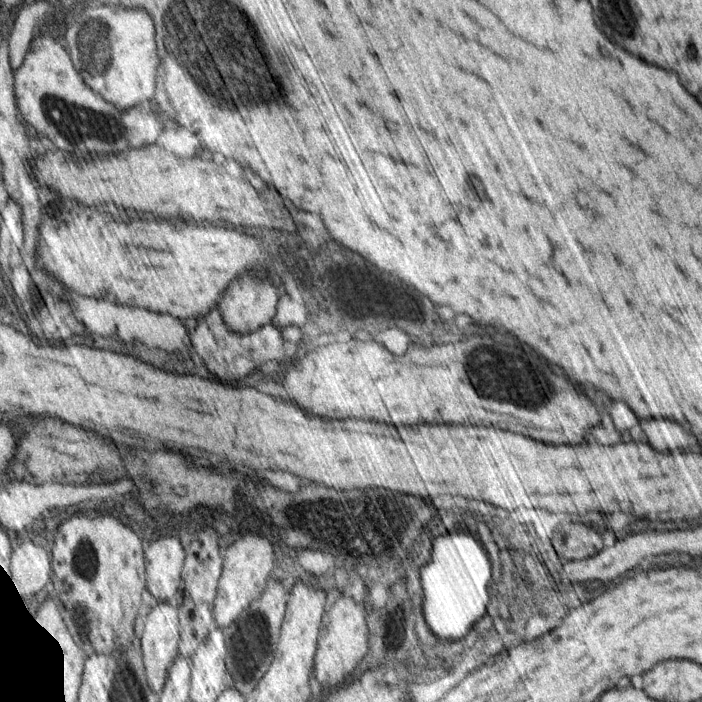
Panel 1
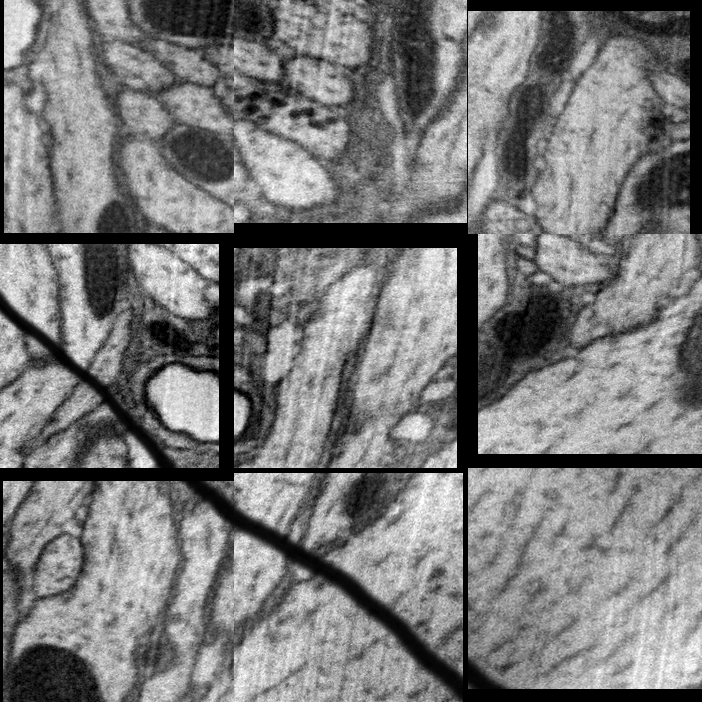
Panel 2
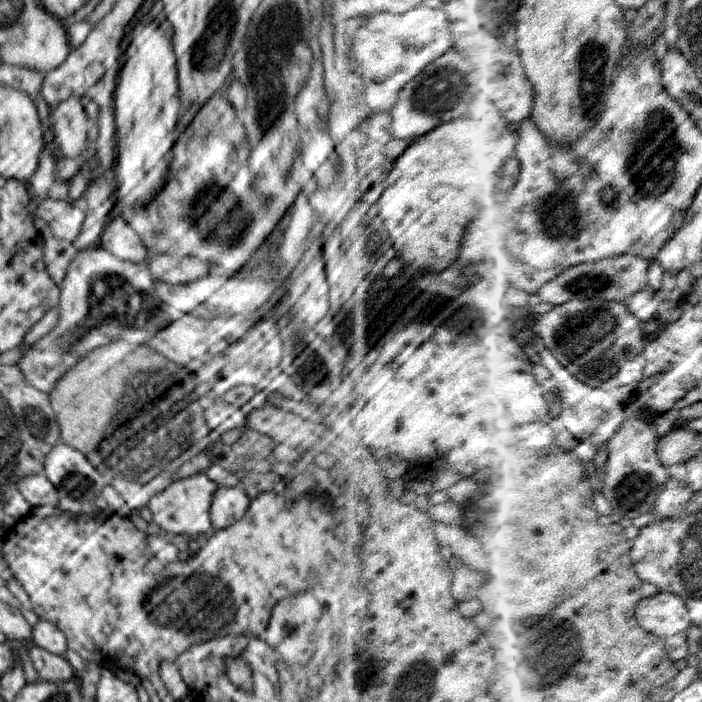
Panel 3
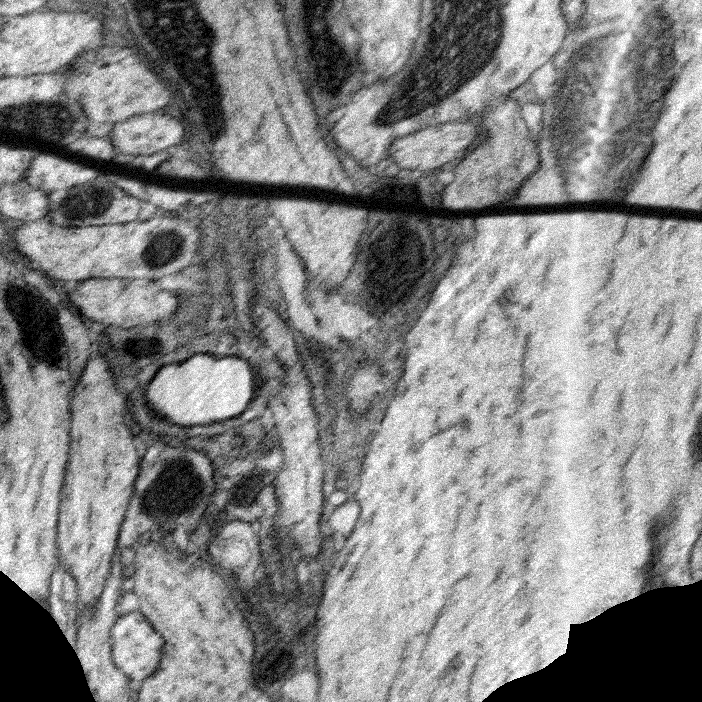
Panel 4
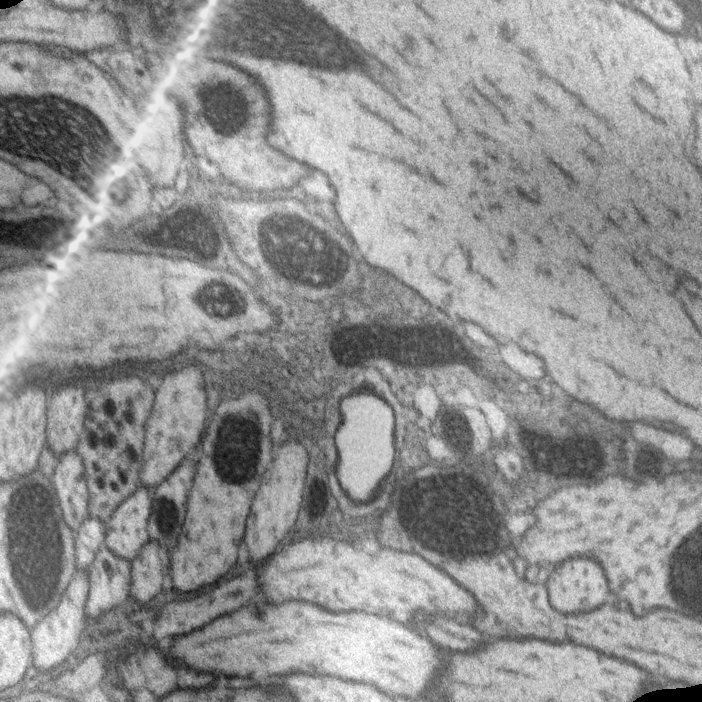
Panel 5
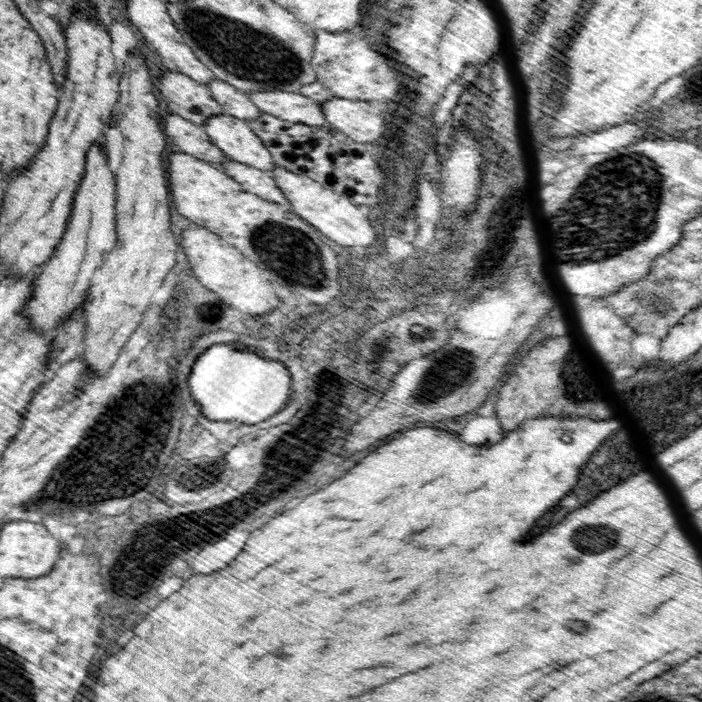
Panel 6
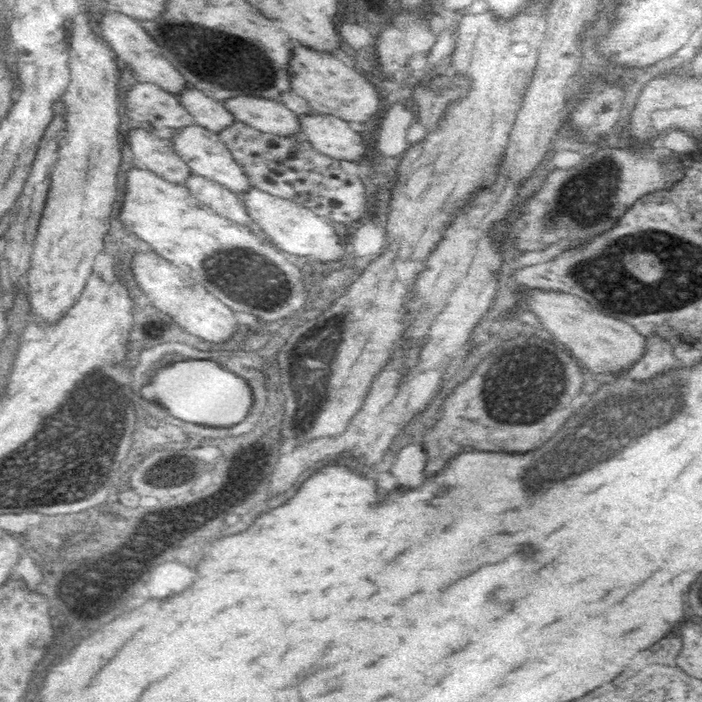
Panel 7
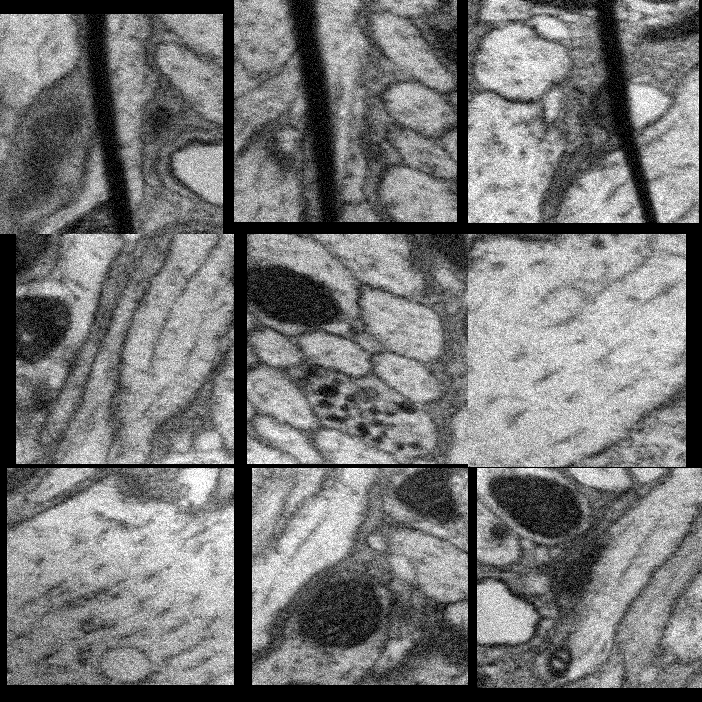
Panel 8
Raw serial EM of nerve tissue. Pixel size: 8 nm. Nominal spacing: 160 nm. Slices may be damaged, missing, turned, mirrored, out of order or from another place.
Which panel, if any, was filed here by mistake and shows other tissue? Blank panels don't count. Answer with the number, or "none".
3

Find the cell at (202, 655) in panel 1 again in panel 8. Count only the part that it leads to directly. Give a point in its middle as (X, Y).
(276, 396)

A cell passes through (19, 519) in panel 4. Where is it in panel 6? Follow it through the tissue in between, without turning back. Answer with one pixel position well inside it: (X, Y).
(64, 281)

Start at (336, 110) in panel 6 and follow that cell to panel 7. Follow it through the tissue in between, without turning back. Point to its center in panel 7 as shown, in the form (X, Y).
(332, 137)

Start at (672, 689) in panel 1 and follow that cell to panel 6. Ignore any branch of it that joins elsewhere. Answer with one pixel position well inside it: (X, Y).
(27, 551)

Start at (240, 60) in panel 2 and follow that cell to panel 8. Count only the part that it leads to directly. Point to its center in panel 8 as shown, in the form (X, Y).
(341, 355)

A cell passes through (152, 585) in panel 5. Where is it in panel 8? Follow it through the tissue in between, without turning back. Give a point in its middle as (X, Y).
(427, 155)

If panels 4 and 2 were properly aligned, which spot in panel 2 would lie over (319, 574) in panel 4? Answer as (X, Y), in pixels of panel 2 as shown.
(253, 594)

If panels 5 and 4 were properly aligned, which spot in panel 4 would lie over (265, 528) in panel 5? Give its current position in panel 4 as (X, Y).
(120, 303)

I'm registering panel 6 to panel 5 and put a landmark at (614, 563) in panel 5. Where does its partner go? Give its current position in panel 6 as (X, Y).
(20, 578)

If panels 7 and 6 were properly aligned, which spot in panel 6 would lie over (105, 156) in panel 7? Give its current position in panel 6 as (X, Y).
(164, 155)

